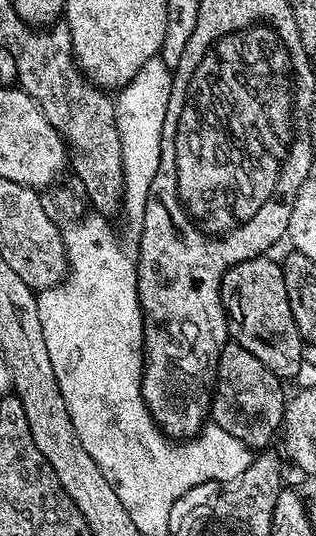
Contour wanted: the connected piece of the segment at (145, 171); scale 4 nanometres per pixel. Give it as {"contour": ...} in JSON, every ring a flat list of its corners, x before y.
{"contour":[[162,56,148,60,127,86,116,94,114,115,116,128,122,141,122,205,121,209,134,220,144,216,148,204,148,192,152,180,160,168,160,148,162,147,162,125,166,115,168,96,172,92,174,76,171,67]]}

